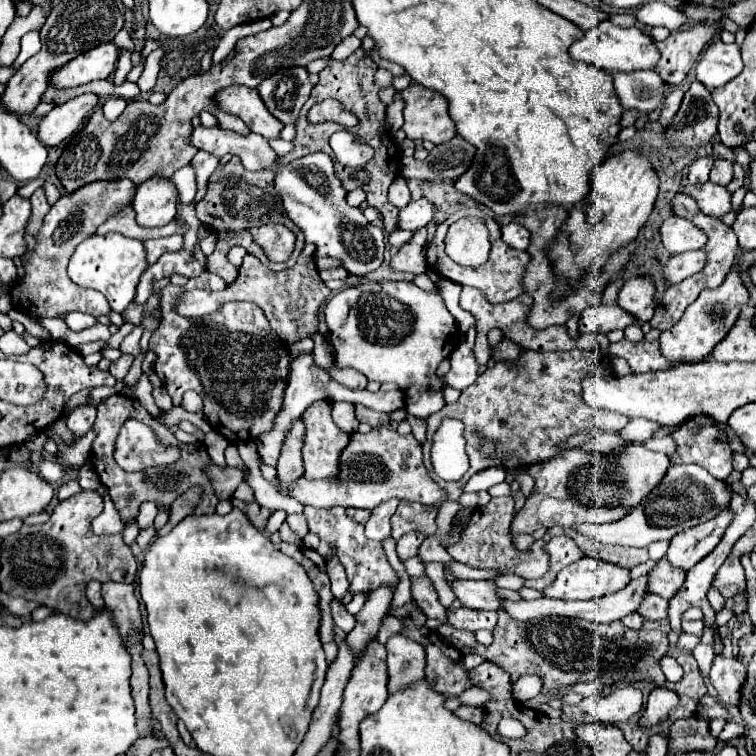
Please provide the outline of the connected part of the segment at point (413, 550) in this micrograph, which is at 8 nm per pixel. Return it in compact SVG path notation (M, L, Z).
M416 532L416 534L406 534L406 536L402 536L402 538L396 542L396 554L398 554L398 558L404 562L404 560L416 556L422 540L424 540L424 536L418 534L418 532Z

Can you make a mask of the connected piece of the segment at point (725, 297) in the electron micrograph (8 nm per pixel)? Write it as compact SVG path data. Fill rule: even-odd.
M734 266L730 270L730 274L726 274L722 286L718 286L714 290L702 290L698 300L694 300L686 308L680 322L660 334L662 354L670 360L680 360L680 362L704 360L704 356L708 356L722 338L726 338L726 334L734 326L734 322L738 320L742 306L746 306L748 300L750 300L750 294L742 282L738 266Z

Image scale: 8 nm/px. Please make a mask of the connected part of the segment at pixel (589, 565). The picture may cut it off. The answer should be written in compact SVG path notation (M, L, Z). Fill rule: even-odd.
M580 558L558 572L552 586L544 590L548 598L590 600L614 594L630 584L630 570L596 558Z

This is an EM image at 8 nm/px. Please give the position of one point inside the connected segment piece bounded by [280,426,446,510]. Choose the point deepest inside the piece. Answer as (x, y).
(381, 465)

